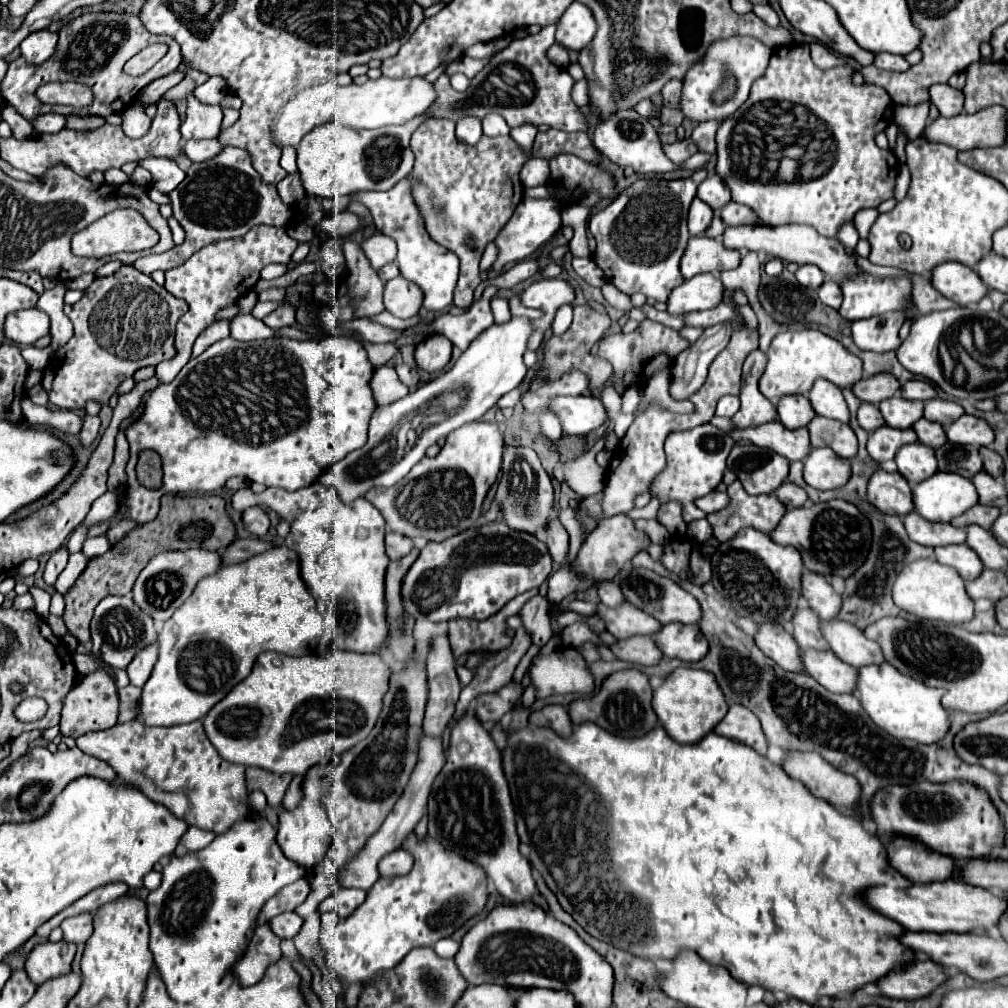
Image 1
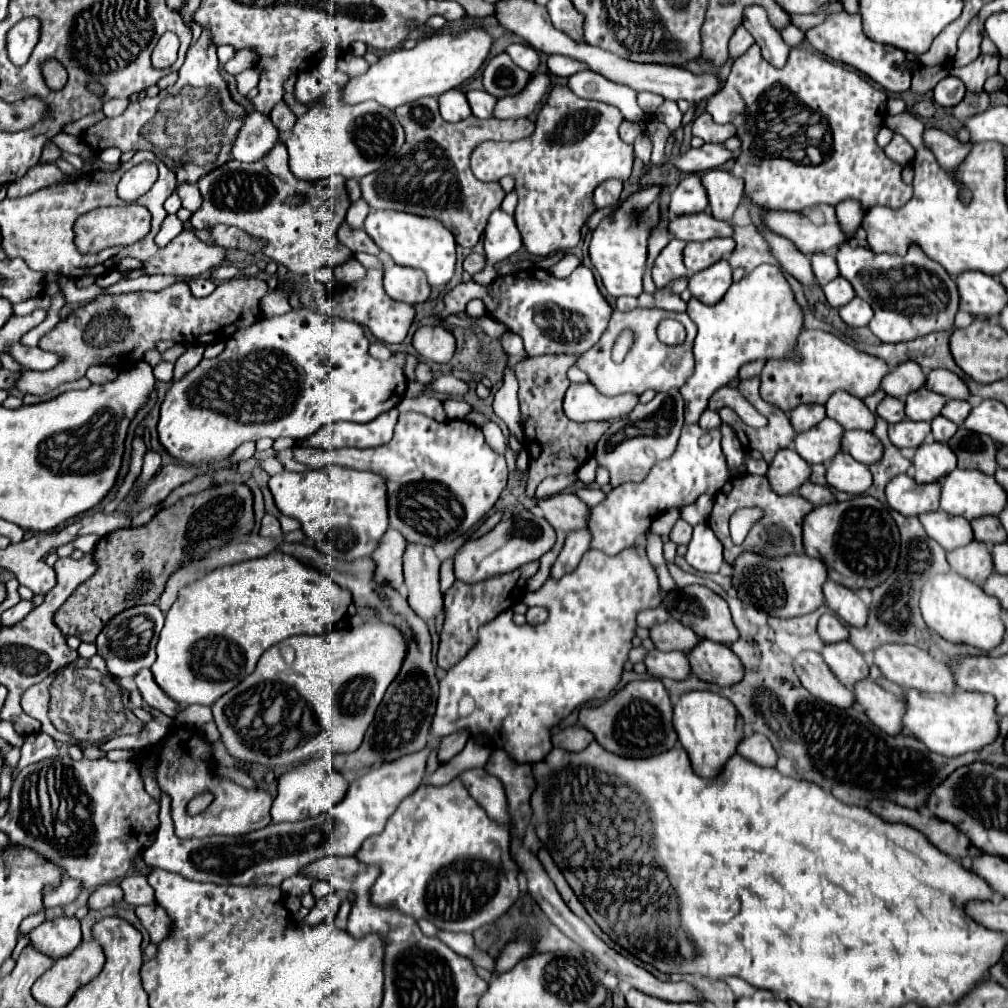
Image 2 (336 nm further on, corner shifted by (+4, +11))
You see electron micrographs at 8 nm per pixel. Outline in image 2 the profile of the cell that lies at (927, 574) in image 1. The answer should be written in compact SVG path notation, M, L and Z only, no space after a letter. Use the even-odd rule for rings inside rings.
M954 571L934 575L926 581L926 585L922 585L920 611L926 625L952 643L968 643L978 649L990 651L1004 637L998 599L986 595L978 585Z

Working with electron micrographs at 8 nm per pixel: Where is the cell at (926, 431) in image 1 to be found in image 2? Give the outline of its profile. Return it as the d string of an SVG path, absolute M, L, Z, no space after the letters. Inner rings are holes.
M942 415L934 417L934 419L930 421L930 425L932 425L932 439L934 439L934 441L942 441L942 443L946 443L946 441L956 433L956 429L958 429L956 423L948 421L948 419L942 417Z

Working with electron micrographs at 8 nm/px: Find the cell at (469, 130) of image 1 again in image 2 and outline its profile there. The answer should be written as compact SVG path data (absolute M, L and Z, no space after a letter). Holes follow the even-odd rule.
M450 89L450 93L442 93L438 97L438 103L440 103L440 115L450 123L464 121L466 117L472 115L468 99L460 89Z

